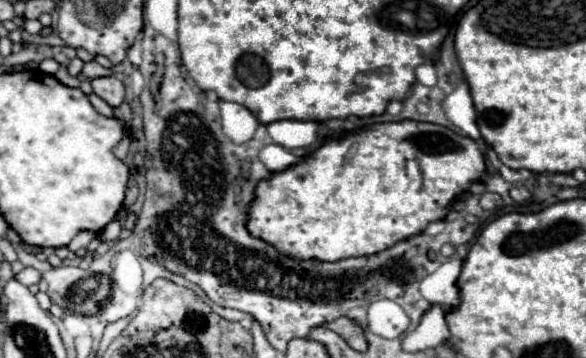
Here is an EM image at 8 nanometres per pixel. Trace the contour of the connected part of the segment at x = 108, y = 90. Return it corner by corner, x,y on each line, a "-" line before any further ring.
106,76
106,78
96,78
92,80
94,92
112,108
118,108
124,102
124,84
116,76

